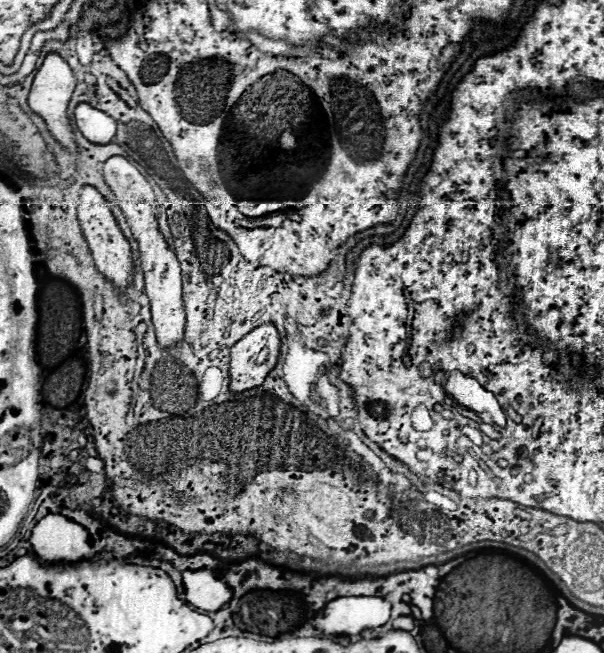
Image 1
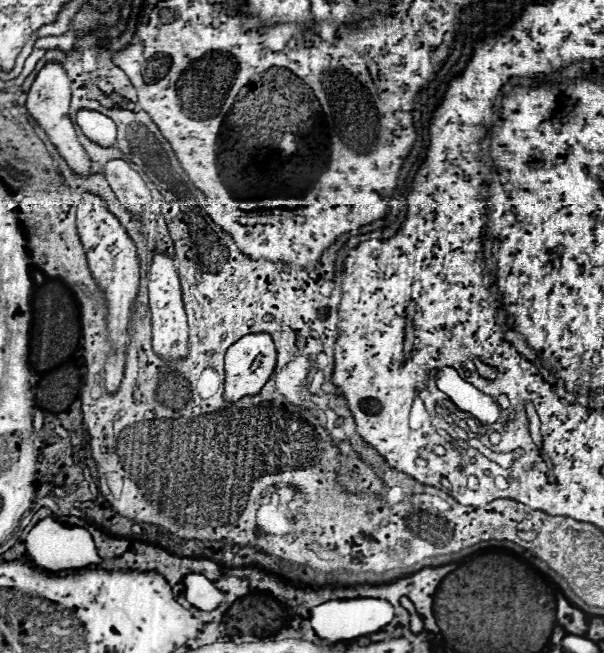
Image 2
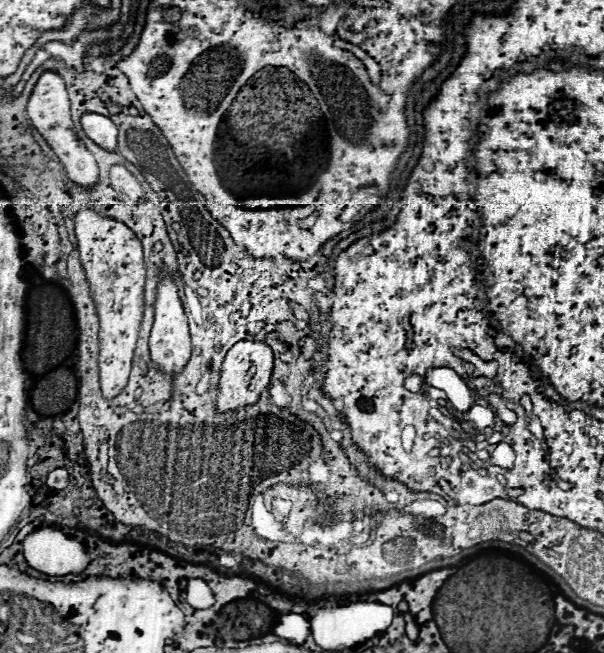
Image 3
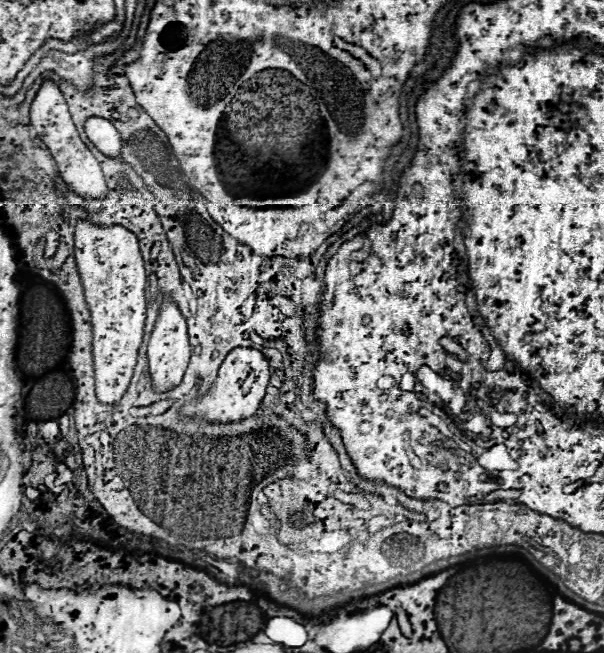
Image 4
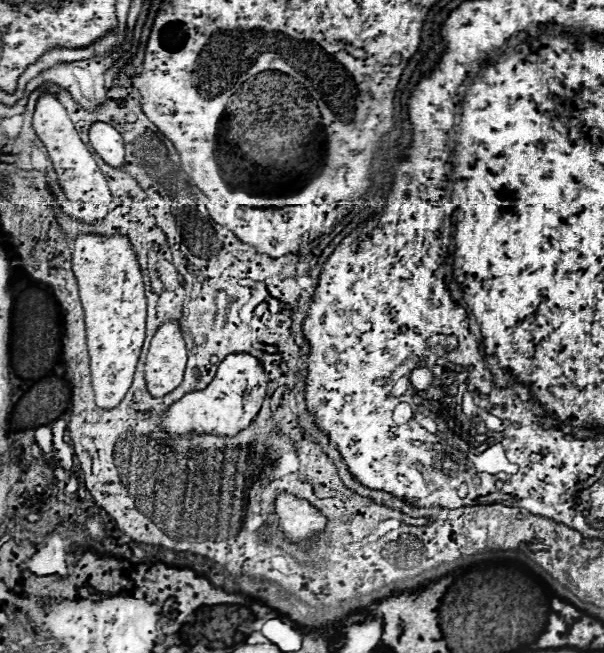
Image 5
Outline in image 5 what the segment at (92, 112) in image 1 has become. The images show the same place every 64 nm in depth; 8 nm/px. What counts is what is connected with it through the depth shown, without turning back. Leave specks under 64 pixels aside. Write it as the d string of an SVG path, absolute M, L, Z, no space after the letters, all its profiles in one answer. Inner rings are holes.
M94 122L88 130L90 144L104 158L106 164L120 168L124 166L124 142L122 136L106 122Z

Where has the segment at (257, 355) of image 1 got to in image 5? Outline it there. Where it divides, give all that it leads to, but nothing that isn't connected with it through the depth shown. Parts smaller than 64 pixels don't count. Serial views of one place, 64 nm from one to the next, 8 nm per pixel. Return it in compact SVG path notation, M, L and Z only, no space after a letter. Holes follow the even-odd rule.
M246 352L228 354L216 372L216 378L208 388L200 392L190 392L182 400L174 402L168 412L162 416L162 424L170 434L188 434L188 432L214 432L220 436L234 436L246 428L252 418L258 414L262 400L266 396L266 374L260 360Z

